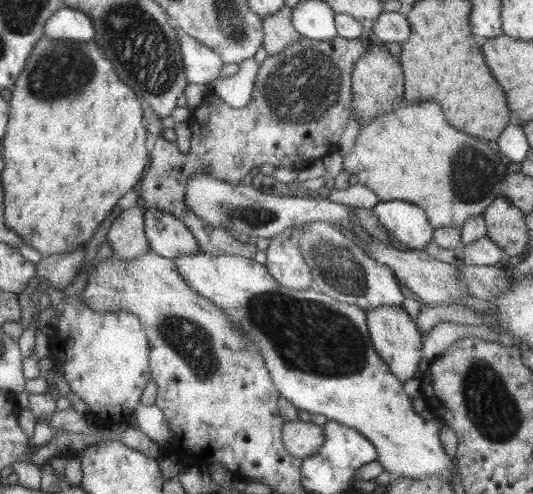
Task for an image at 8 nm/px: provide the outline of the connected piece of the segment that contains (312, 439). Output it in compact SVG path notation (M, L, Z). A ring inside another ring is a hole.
M308 421L284 422L281 427L281 442L289 455L299 460L313 457L323 442L323 428Z

